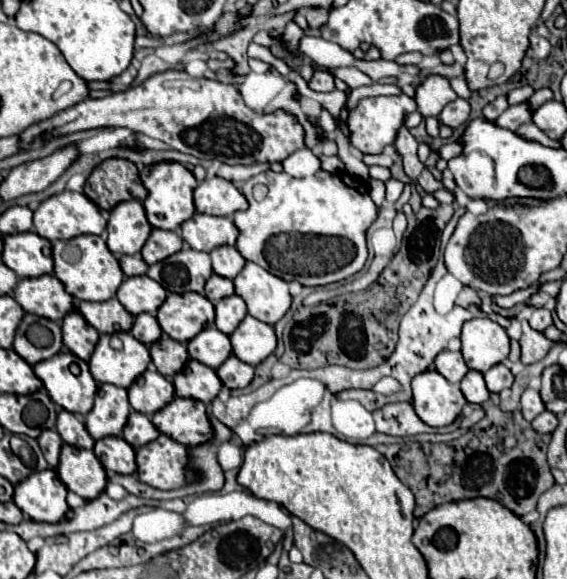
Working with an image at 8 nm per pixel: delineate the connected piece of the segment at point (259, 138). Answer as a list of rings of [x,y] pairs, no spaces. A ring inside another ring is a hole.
[[[170,69],[170,71],[162,71],[162,73],[148,77],[144,83],[130,87],[128,91],[112,93],[112,95],[102,97],[102,99],[80,101],[78,105],[56,113],[48,121],[28,127],[20,135],[20,139],[32,141],[40,133],[46,133],[46,131],[50,135],[68,135],[68,133],[86,131],[86,129],[100,129],[100,127],[126,127],[134,133],[142,133],[146,137],[164,141],[168,147],[172,147],[180,153],[188,153],[188,155],[194,155],[198,159],[218,159],[226,165],[282,163],[288,155],[292,155],[294,151],[304,147],[304,137],[306,137],[304,127],[300,125],[296,115],[292,115],[284,109],[278,109],[278,111],[272,111],[272,113],[258,113],[244,103],[240,89],[236,85],[222,83],[222,81],[216,81],[216,79],[206,79],[206,77],[190,77],[186,71]]]

